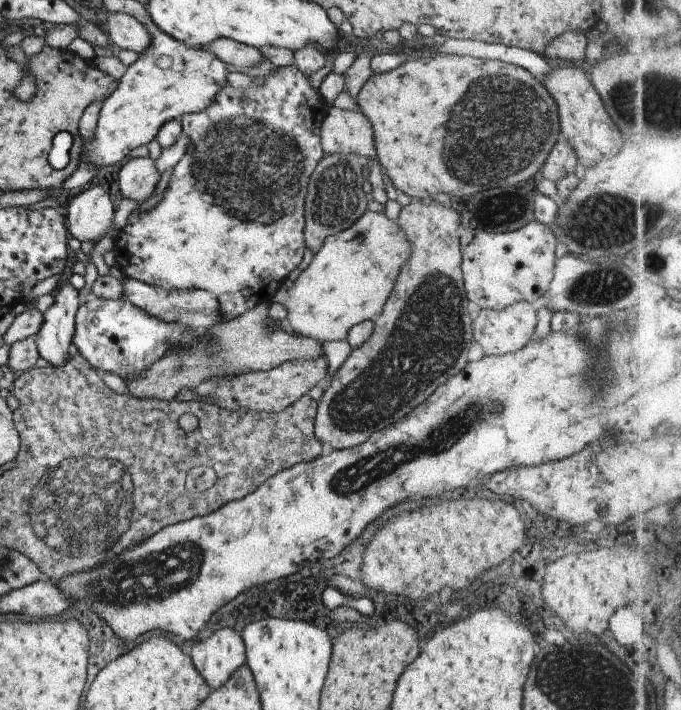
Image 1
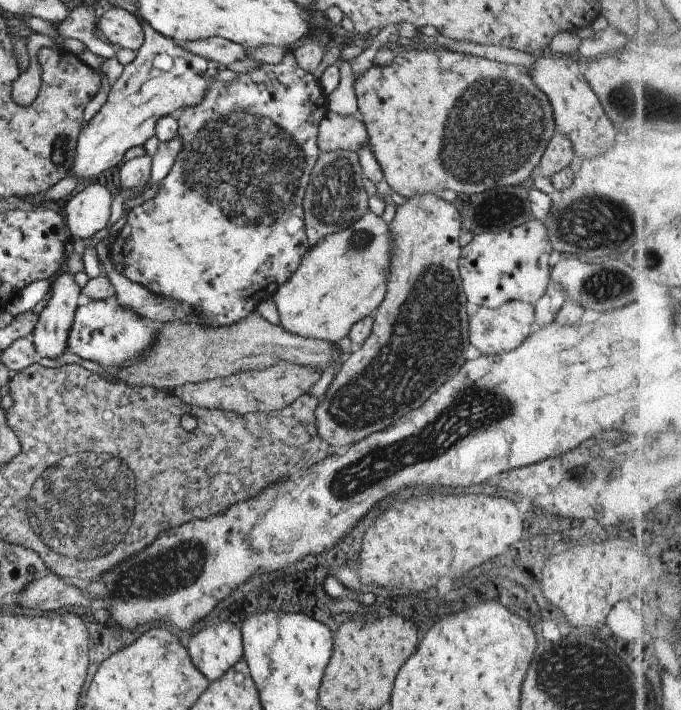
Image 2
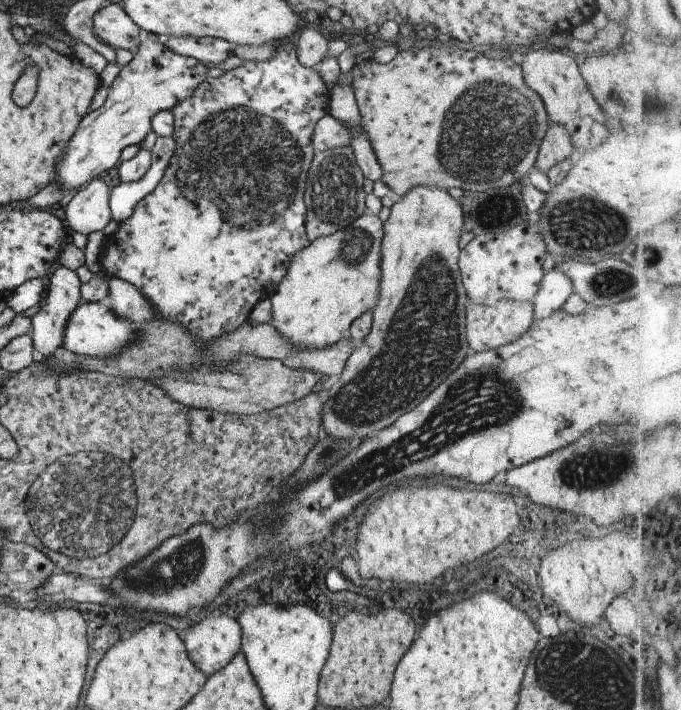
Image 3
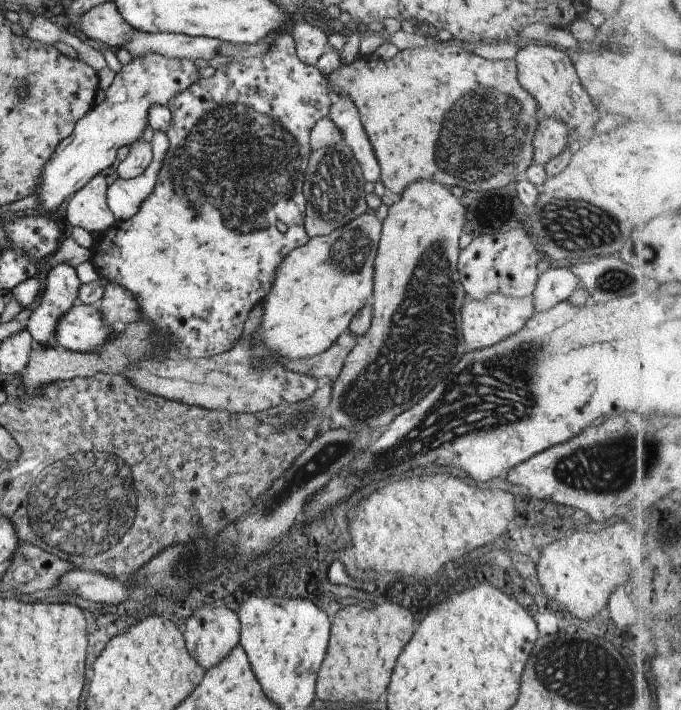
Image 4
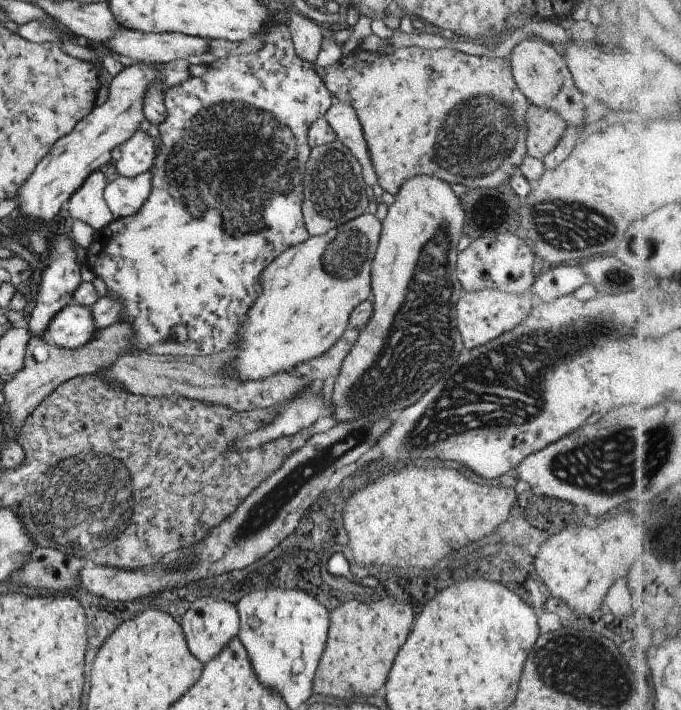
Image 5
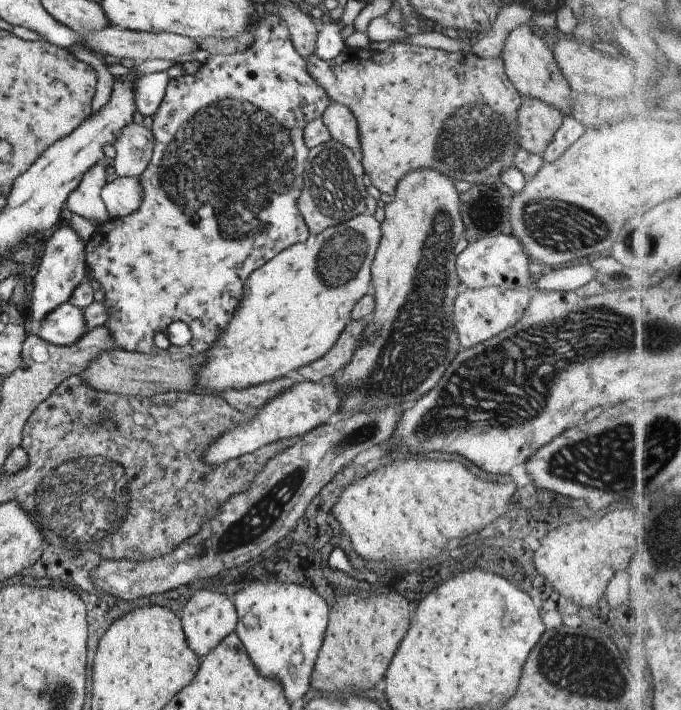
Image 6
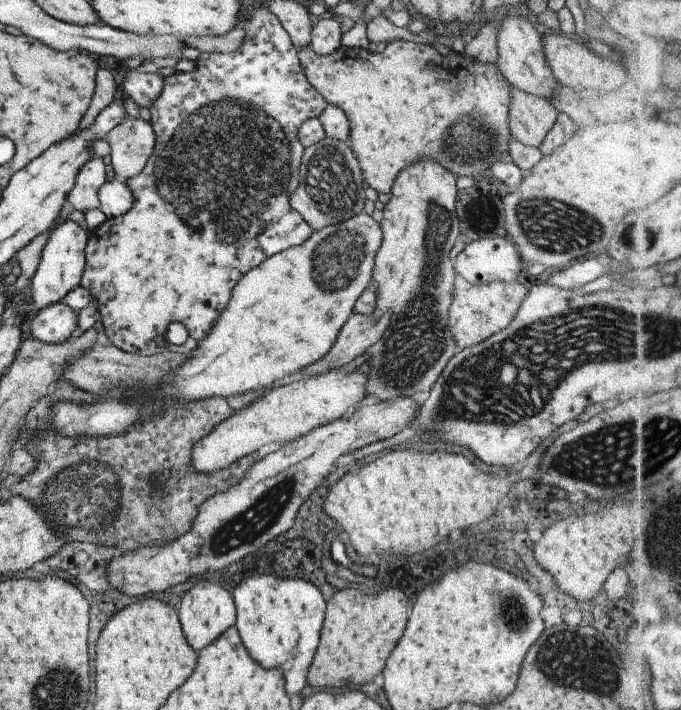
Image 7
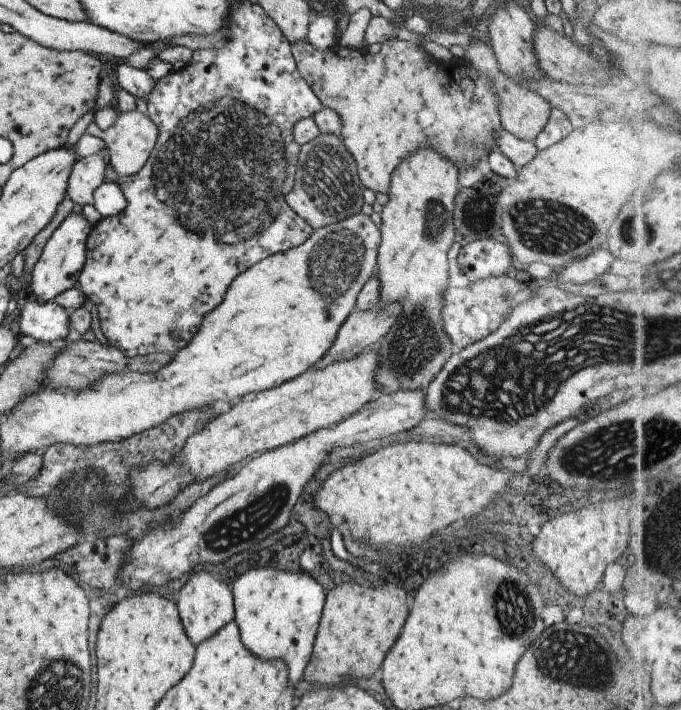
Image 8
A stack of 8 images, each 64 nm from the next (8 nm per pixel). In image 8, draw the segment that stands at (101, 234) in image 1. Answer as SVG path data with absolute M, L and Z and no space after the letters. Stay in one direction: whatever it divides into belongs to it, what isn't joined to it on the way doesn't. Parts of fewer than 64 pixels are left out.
M101 152L78 158L68 179L67 198L82 207L85 204L93 205L94 191L104 183L106 164Z

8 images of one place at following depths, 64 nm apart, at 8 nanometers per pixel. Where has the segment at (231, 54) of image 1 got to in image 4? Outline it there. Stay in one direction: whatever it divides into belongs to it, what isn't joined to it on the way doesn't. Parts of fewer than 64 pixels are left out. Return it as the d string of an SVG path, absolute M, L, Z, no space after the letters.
M136 31L131 40L123 45L134 57L158 53L168 58L210 60L219 53L220 39L212 37L191 37L182 33L147 33Z

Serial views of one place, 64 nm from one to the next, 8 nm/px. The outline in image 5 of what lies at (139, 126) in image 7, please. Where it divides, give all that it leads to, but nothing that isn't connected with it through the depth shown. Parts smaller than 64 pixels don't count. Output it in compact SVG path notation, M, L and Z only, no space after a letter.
M142 129L121 145L122 157L116 161L120 177L135 177L150 169L157 156L154 139Z

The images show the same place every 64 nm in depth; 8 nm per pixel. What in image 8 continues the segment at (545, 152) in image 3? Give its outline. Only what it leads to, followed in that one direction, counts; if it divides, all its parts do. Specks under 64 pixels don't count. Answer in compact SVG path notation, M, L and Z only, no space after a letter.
M475 37L464 49L464 59L491 80L495 91L501 98L499 111L501 112L502 128L510 132L510 134L517 136L520 140L535 142L535 138L542 132L545 125L548 124L551 115L551 104L542 95L510 80L499 69L497 58L491 44L480 41L480 39L476 39Z

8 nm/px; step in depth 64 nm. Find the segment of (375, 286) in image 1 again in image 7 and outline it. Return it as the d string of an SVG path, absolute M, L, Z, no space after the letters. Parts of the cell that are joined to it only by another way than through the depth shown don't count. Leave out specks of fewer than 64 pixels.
M365 212L354 215L340 224L328 225L313 231L302 244L280 251L256 268L249 270L232 289L229 306L221 314L219 321L211 328L208 336L191 352L189 359L175 371L167 374L165 380L154 393L133 387L126 396L106 393L94 403L78 405L72 401L59 401L53 405L51 425L65 437L82 435L103 437L127 431L130 426L151 419L161 410L168 399L183 401L242 394L259 388L282 386L286 376L292 376L308 365L320 360L336 342L340 329L353 313L355 302L369 288L373 281L375 256L382 242L383 232L379 222Z

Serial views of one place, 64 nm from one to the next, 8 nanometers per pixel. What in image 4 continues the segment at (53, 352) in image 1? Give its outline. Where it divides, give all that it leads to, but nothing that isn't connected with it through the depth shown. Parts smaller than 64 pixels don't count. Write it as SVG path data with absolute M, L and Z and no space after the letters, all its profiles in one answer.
M57 264L50 269L46 278L46 286L43 286L39 296L39 304L34 305L34 310L31 311L31 315L26 321L27 331L39 346L50 346L49 343L55 340L59 320L78 302L80 285L76 269L69 264Z

